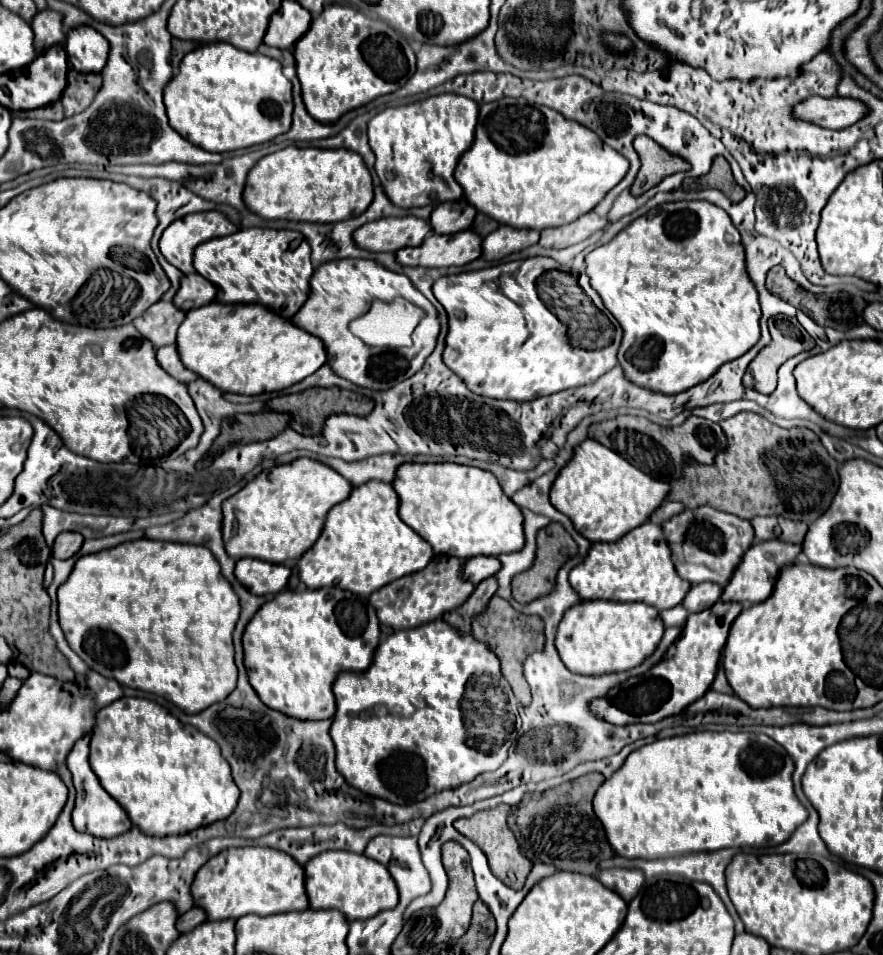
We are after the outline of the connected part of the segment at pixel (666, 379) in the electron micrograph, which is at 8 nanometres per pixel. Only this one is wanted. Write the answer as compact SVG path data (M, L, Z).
M678 201L678 203L664 203L652 211L648 211L646 215L638 217L634 223L630 223L624 231L620 231L610 243L596 247L594 251L590 251L586 255L586 275L590 277L592 289L600 295L600 299L604 299L604 305L608 305L608 311L612 311L612 315L616 317L616 321L620 323L624 335L622 335L622 343L620 343L620 351L618 351L618 363L624 371L624 377L630 383L636 383L644 389L650 389L654 393L662 393L662 395L678 395L680 391L686 391L702 381L706 381L708 377L712 377L724 363L744 355L750 347L754 347L754 343L760 339L760 303L758 303L758 291L754 287L754 283L750 281L748 273L746 273L746 265L744 265L744 247L740 241L740 233L738 229L732 225L728 213L708 201Z

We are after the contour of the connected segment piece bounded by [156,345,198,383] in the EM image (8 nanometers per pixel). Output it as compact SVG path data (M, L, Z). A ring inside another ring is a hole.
M166 345L166 347L156 349L156 359L158 359L160 367L162 367L168 375L172 375L174 379L178 379L178 381L182 381L182 383L188 383L188 381L192 381L192 379L198 377L196 373L192 373L192 371L188 371L188 369L184 367L184 363L180 361L178 351L176 351L174 345Z

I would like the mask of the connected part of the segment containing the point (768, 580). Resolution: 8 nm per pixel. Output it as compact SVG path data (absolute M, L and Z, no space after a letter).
M762 541L762 543L756 543L752 545L742 563L738 565L738 569L734 571L730 583L724 587L724 593L722 593L722 601L736 601L736 603L762 603L766 601L770 595L772 595L772 589L774 589L774 583L778 579L778 573L784 565L792 565L796 561L796 555L800 553L800 545L794 545L794 543L784 543L784 541Z

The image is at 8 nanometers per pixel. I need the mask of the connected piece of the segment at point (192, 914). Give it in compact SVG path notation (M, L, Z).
M192 907L190 911L186 911L184 915L178 917L178 921L176 921L176 929L178 929L180 933L188 933L188 931L192 931L194 927L198 927L198 925L204 923L204 921L206 921L204 911L198 909L198 907Z

